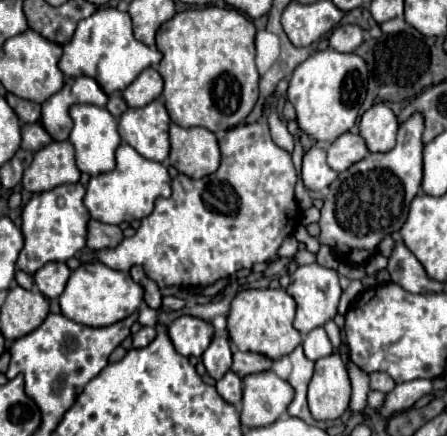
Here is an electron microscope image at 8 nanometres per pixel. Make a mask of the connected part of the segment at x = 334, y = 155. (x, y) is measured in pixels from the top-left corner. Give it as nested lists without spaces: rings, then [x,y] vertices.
[[[346,132],[338,136],[328,148],[328,166],[334,172],[348,170],[354,162],[362,160],[368,154],[368,146],[360,134]]]

